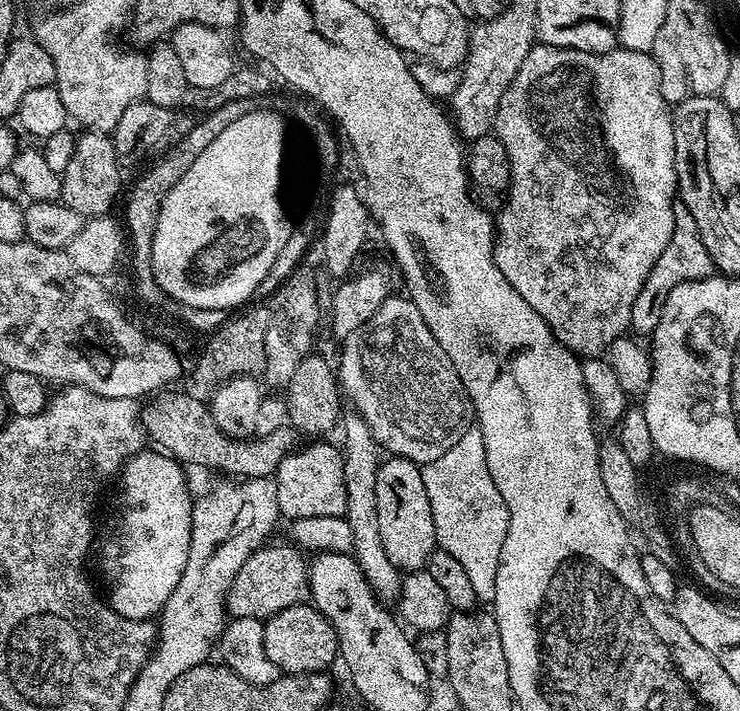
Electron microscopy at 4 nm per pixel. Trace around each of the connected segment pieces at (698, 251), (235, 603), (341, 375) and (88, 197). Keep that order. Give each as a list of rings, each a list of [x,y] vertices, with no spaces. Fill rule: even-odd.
[[[682,202],[673,204],[672,209],[674,210],[674,230],[670,234],[670,242],[666,242],[666,250],[662,250],[658,262],[654,262],[650,274],[646,274],[646,282],[642,282],[642,290],[638,290],[638,298],[634,298],[631,331],[637,332],[635,333],[637,337],[651,337],[655,333],[658,318],[662,318],[666,298],[670,290],[674,290],[674,286],[682,286],[682,282],[691,280],[705,280],[714,272],[710,250],[706,250],[690,210]]]
[[[284,544],[268,547],[261,546],[252,552],[234,575],[233,584],[226,593],[226,612],[229,617],[253,616],[255,620],[266,621],[280,611],[309,599],[309,561],[305,553],[299,547],[287,548]]]
[[[389,295],[384,300],[373,316],[366,321],[361,328],[354,330],[349,336],[343,337],[342,344],[344,349],[340,352],[340,370],[338,366],[338,383],[343,399],[348,400],[351,407],[356,413],[363,418],[366,426],[370,426],[370,430],[374,434],[376,443],[380,445],[385,453],[392,456],[404,456],[407,460],[412,460],[421,466],[434,462],[438,458],[442,458],[442,454],[446,454],[446,450],[450,450],[450,446],[454,446],[454,442],[458,442],[458,438],[462,438],[462,434],[466,434],[466,430],[473,427],[474,413],[472,411],[472,400],[468,396],[466,386],[462,386],[462,378],[458,378],[458,374],[452,368],[452,363],[448,361],[447,354],[442,350],[442,346],[434,338],[434,334],[430,330],[430,326],[426,326],[426,322],[422,318],[422,314],[418,310],[418,306],[414,306],[414,302],[405,298],[403,295]]]
[[[85,131],[84,136],[75,137],[76,148],[72,151],[70,162],[62,174],[60,182],[60,200],[70,210],[78,210],[85,218],[107,216],[116,204],[116,195],[120,192],[120,171],[122,165],[116,158],[111,135],[103,132]]]

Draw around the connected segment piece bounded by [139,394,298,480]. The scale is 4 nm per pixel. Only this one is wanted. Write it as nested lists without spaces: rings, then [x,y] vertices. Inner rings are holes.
[[[160,394],[149,399],[147,401],[149,404],[139,413],[139,418],[147,437],[158,443],[155,445],[163,449],[172,459],[179,460],[181,465],[205,464],[208,468],[221,468],[228,475],[225,477],[228,478],[246,480],[272,478],[275,477],[282,458],[291,456],[298,447],[298,441],[296,441],[298,433],[291,426],[278,428],[264,436],[234,440],[218,430],[207,403],[194,400],[187,394],[164,395],[168,394]]]

